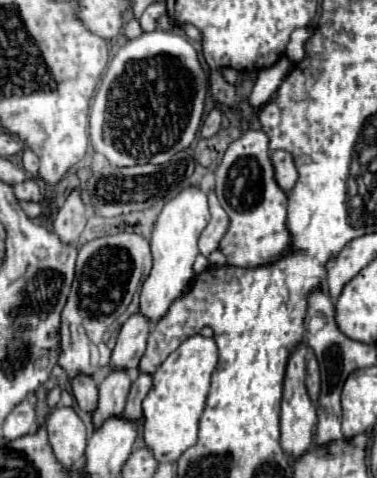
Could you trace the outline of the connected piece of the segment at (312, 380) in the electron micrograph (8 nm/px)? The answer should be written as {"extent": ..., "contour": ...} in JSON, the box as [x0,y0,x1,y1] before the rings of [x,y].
{"extent":[307,357,319,405],"contour":[[[311,357],[307,361],[307,391],[309,391],[311,401],[317,405],[317,399],[319,399],[319,365],[317,365],[315,357]]]}

